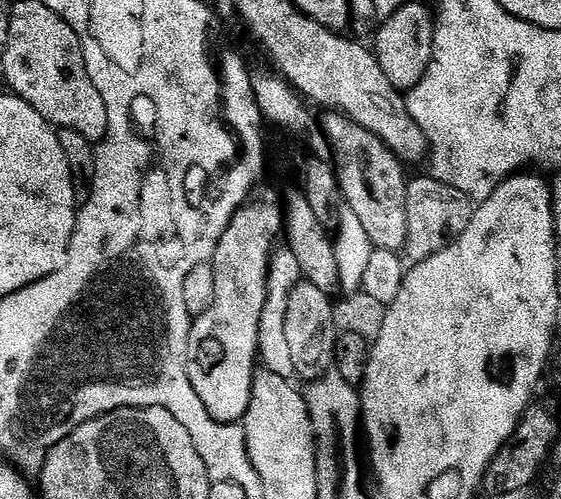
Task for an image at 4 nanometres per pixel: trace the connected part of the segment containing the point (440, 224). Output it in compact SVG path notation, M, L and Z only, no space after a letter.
M424 176L424 178L412 177L407 183L407 245L405 254L412 263L424 262L429 260L429 256L433 256L437 252L441 252L450 244L456 242L461 236L461 232L465 232L465 228L469 228L469 220L475 214L475 206L471 199L467 198L461 192L457 192L457 188L449 188L449 184L438 182L433 177Z

